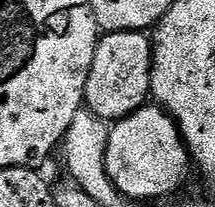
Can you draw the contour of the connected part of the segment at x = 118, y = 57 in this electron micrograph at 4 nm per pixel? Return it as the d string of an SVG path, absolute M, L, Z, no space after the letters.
M145 31L107 32L99 39L92 66L88 70L84 108L105 122L123 120L128 114L147 107L154 49Z

